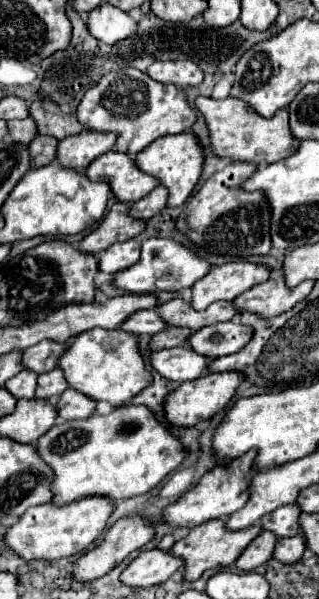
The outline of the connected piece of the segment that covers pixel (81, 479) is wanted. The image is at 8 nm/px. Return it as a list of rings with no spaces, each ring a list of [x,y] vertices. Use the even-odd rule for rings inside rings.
[[[121,406],[111,414],[93,414],[85,420],[55,424],[37,440],[41,458],[53,468],[55,504],[69,504],[85,496],[107,496],[111,500],[133,498],[155,488],[187,456],[177,440],[147,406]],[[65,462],[69,470],[65,470]]]

